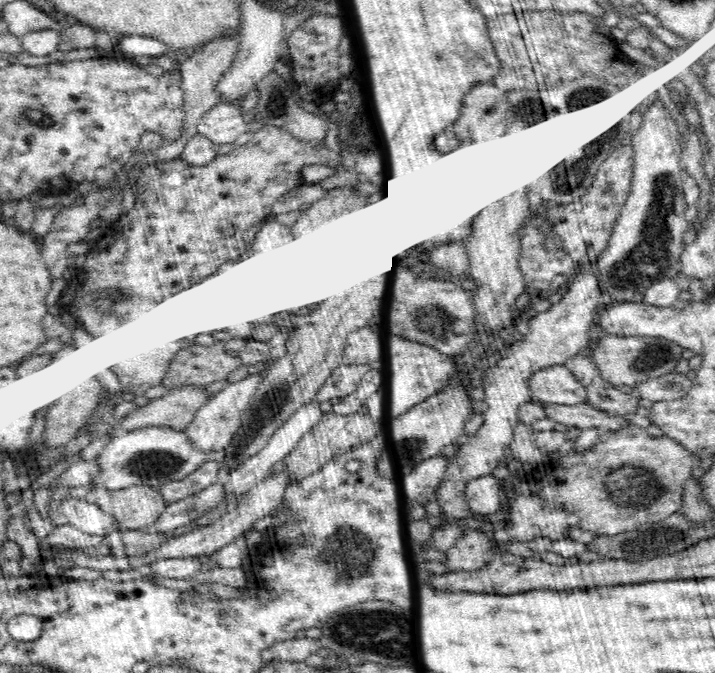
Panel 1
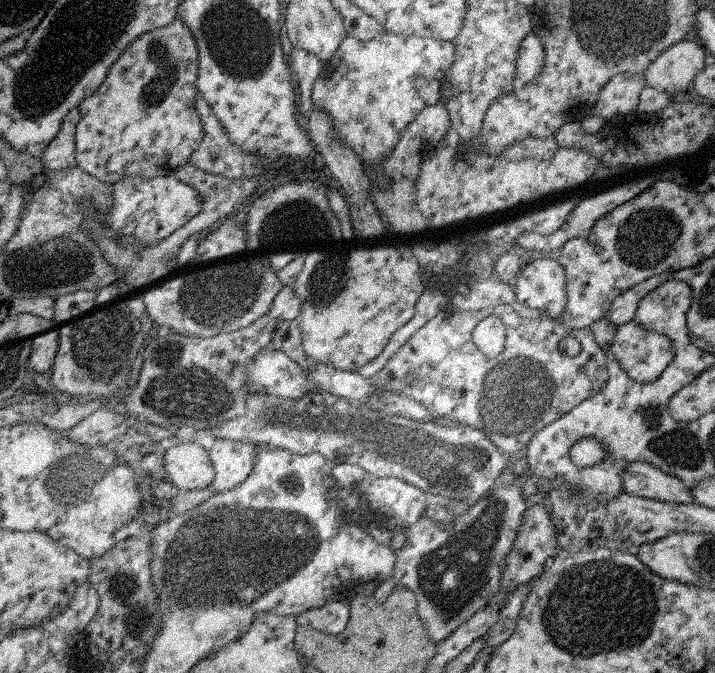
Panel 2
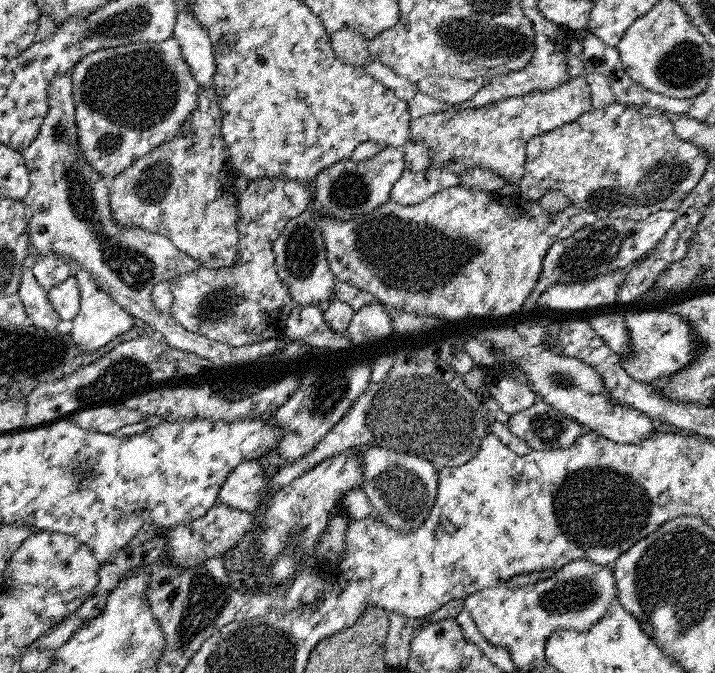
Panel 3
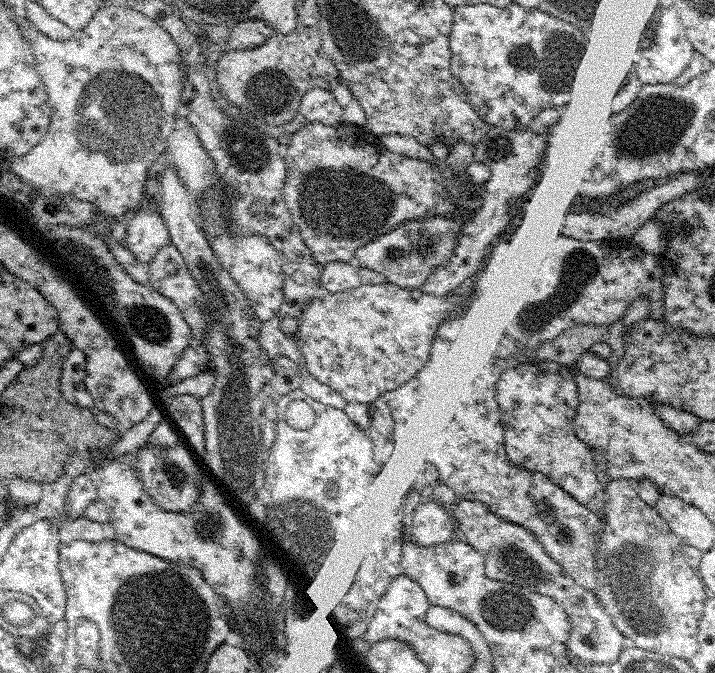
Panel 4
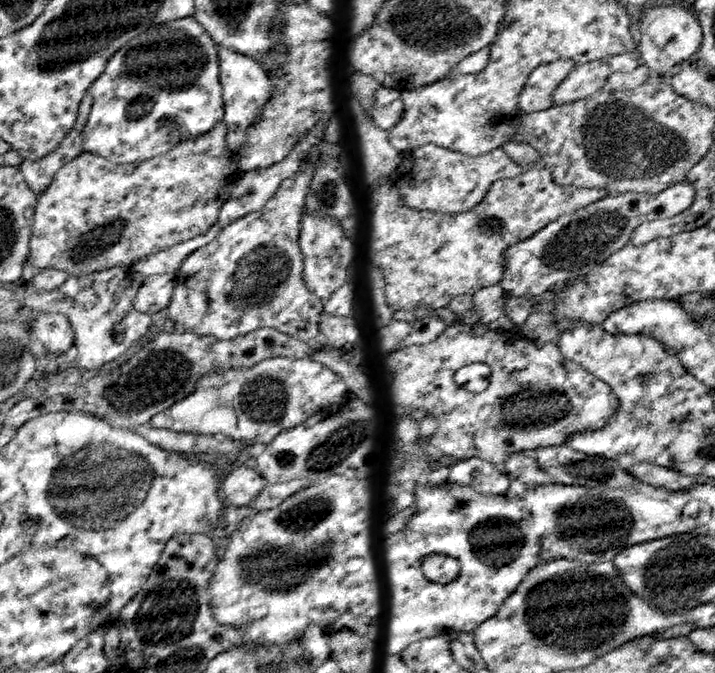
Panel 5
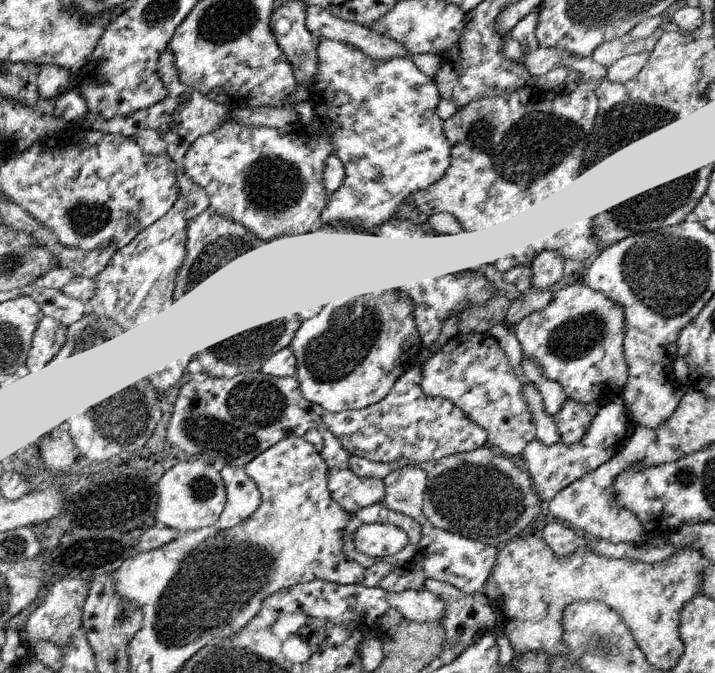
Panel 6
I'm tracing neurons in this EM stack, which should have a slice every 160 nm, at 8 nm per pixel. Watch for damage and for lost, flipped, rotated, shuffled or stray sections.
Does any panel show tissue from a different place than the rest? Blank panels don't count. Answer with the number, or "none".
1

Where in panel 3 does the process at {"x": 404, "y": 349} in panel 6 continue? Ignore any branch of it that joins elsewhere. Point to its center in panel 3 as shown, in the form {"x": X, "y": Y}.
{"x": 369, "y": 326}

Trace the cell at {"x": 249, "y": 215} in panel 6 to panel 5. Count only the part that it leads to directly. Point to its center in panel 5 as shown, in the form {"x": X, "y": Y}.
{"x": 328, "y": 252}

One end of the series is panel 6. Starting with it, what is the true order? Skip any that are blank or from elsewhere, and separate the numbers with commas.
6, 2, 4, 5, 3

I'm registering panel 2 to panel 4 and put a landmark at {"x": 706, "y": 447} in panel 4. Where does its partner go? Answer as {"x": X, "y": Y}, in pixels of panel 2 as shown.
{"x": 549, "y": 45}

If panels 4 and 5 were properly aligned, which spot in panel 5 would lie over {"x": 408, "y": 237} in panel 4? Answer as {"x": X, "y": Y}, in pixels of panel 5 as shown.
{"x": 307, "y": 237}

